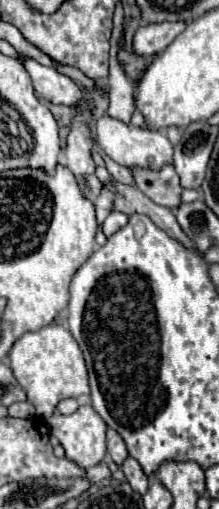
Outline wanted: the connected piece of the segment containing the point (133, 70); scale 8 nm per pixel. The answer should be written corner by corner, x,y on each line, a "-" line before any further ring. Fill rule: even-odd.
124,50
118,52
118,60
124,64
124,72
126,72
130,78
134,78
134,80
138,80
140,70
144,70
144,66
146,66
146,58
134,56
132,52
128,54
128,52
124,52

